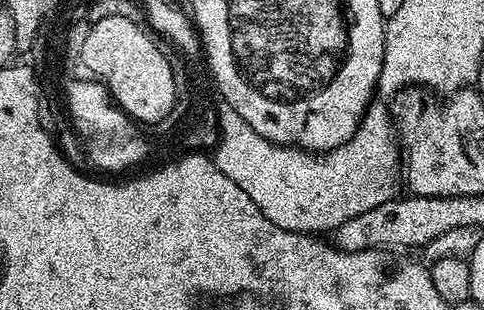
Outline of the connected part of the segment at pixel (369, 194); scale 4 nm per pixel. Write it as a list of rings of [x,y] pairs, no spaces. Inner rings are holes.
[[[228,105],[218,109],[218,124],[218,142],[212,152],[214,166],[222,171],[223,176],[232,178],[232,182],[236,182],[236,186],[240,186],[240,190],[256,202],[260,214],[264,214],[268,222],[280,226],[280,230],[307,234],[333,233],[335,228],[344,226],[344,222],[356,218],[356,214],[365,214],[368,210],[376,210],[376,206],[384,202],[398,199],[404,184],[404,160],[400,155],[399,141],[390,140],[392,120],[387,109],[385,112],[377,106],[367,108],[365,127],[355,132],[352,140],[317,154],[304,148],[274,144],[256,134],[256,130],[252,130],[252,126],[248,126],[248,122],[244,122],[244,118],[240,118],[240,114]]]

